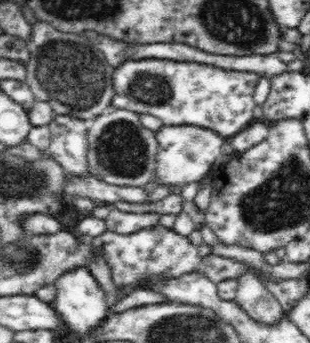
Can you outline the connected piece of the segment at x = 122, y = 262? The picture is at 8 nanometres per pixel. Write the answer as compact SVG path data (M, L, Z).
M159 224L141 227L131 234L105 231L100 234L97 241L102 248L102 256L111 270L113 285L117 287L121 297L125 297L133 289L138 289L139 280L143 278L173 278L198 271L201 266L202 258L197 253L197 246L193 245L187 236L181 236L174 229L167 229Z

